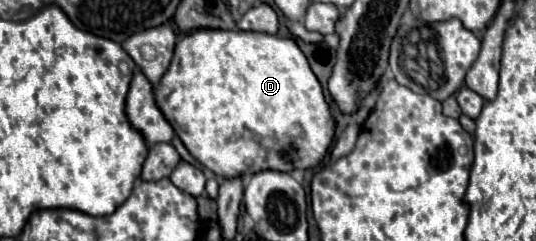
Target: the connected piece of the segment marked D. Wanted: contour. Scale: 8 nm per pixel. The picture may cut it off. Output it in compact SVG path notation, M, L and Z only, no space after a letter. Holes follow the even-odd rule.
M195 29L191 33L185 33L175 45L175 55L171 59L171 65L167 67L167 71L161 77L159 85L153 87L153 95L155 95L155 103L157 103L159 111L169 121L169 125L173 127L177 137L185 143L187 151L197 161L201 161L203 167L211 169L217 177L225 177L225 179L239 177L239 175L245 175L245 173L253 175L253 173L263 171L263 169L275 169L275 171L291 173L293 169L315 167L325 157L325 153L327 153L327 149L329 149L329 145L333 141L333 133L335 133L335 125L333 125L331 111L329 111L329 105L325 101L323 89L321 89L317 77L313 75L305 55L297 47L297 43L293 39L289 39L289 37L257 33L257 31L227 31L227 29ZM253 135L257 135L259 141L255 141Z

